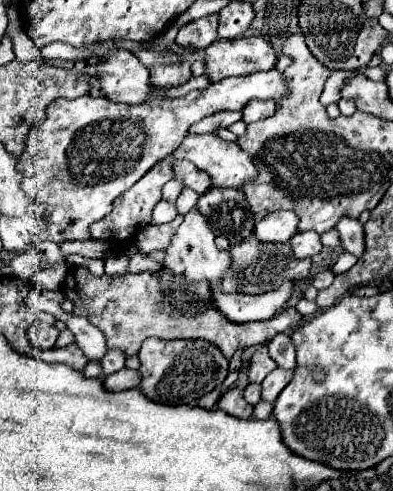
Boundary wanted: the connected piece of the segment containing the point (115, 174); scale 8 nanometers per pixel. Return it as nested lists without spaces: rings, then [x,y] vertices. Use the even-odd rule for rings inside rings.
[[[267,70],[267,72],[257,72],[257,74],[251,74],[251,76],[225,78],[225,80],[221,80],[221,82],[211,84],[207,90],[195,90],[195,92],[189,92],[187,96],[179,96],[179,98],[173,98],[173,100],[171,100],[171,98],[165,98],[165,100],[153,100],[153,102],[141,102],[141,104],[115,104],[115,102],[111,102],[111,100],[107,100],[107,98],[103,98],[103,96],[97,96],[97,98],[79,96],[79,98],[75,98],[75,100],[57,98],[53,104],[49,104],[45,122],[41,122],[39,126],[35,126],[35,128],[29,130],[27,146],[25,146],[23,154],[19,156],[19,163],[17,165],[18,170],[20,170],[23,175],[21,187],[30,187],[30,189],[34,189],[35,191],[30,190],[30,193],[34,193],[36,196],[44,195],[41,198],[45,201],[38,202],[41,205],[41,218],[37,218],[37,220],[39,220],[41,238],[51,240],[51,242],[55,242],[55,244],[61,244],[61,242],[65,242],[65,240],[89,240],[89,238],[91,238],[91,236],[89,236],[89,226],[91,226],[93,222],[97,222],[99,218],[105,218],[105,216],[111,212],[113,200],[115,200],[119,194],[123,194],[125,190],[129,190],[131,184],[135,184],[155,162],[167,158],[167,156],[181,144],[181,140],[185,138],[187,130],[189,130],[195,122],[199,122],[201,118],[205,118],[205,116],[209,116],[209,114],[215,114],[215,112],[219,112],[219,110],[243,110],[243,106],[245,106],[249,100],[253,100],[253,98],[259,98],[259,100],[275,100],[275,102],[277,102],[285,92],[287,92],[287,88],[285,88],[283,74],[281,74],[279,70]],[[40,175],[43,175],[43,178],[47,178],[47,182],[41,190],[36,191],[35,184],[36,181],[40,181]]]

